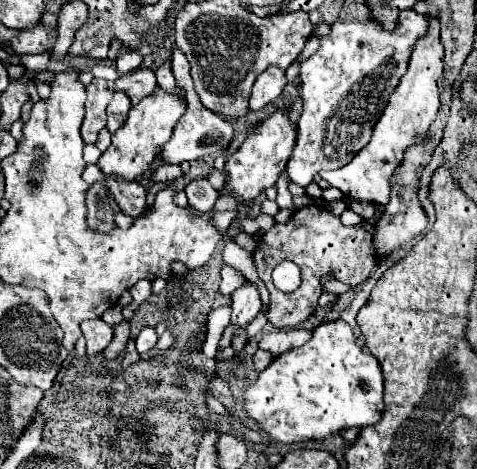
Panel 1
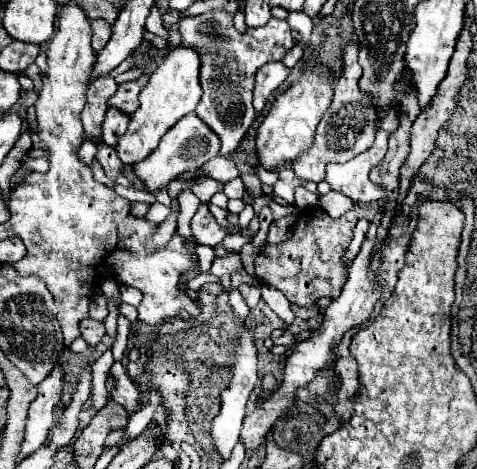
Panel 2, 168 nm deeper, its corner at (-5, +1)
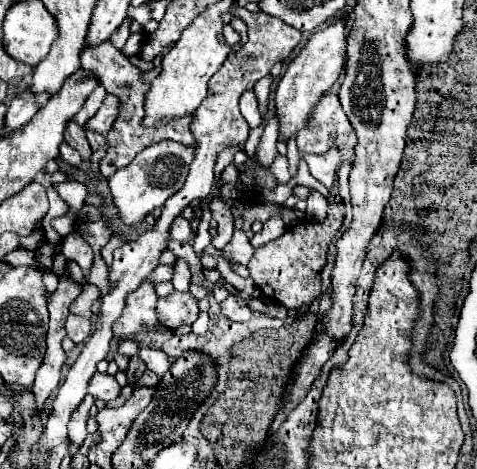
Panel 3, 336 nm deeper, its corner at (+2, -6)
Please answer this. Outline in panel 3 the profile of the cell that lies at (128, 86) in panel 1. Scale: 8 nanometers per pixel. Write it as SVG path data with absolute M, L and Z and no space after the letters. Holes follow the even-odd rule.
M108 94L104 98L100 110L88 120L88 124L84 128L92 130L92 132L100 132L100 134L106 136L110 132L114 120L116 120L116 116L118 116L118 104L120 104L120 100L116 96L112 96L112 94Z

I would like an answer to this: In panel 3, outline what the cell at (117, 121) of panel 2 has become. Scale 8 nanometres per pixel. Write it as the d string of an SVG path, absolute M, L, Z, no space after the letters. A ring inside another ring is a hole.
M86 132L86 138L88 138L88 142L90 142L90 148L92 148L92 154L90 154L90 162L94 162L94 164L98 164L102 158L104 158L104 154L106 154L106 138L102 136L102 134L98 134L98 132Z

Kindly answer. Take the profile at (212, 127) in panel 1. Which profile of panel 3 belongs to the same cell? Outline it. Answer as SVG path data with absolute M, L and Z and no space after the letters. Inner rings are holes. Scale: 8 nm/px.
M164 140L160 144L152 144L144 148L126 168L120 168L114 176L110 176L108 186L110 186L112 204L118 210L120 222L132 228L144 222L144 218L154 208L162 208L164 200L168 200L172 192L178 192L184 186L192 160L194 160L194 148L188 148L180 142Z

